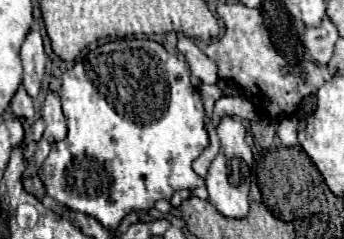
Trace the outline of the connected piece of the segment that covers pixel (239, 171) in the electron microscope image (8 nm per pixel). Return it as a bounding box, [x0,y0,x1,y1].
[206,116,252,218]

